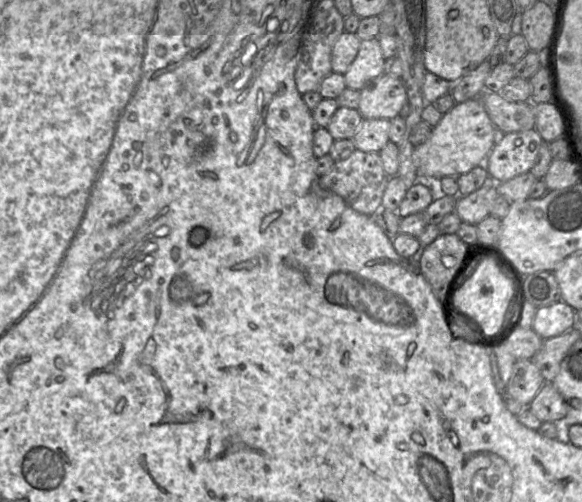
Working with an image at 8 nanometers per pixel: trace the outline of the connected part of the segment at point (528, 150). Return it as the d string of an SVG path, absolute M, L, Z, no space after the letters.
M536 129L500 134L484 163L491 179L502 183L529 172L543 142Z

